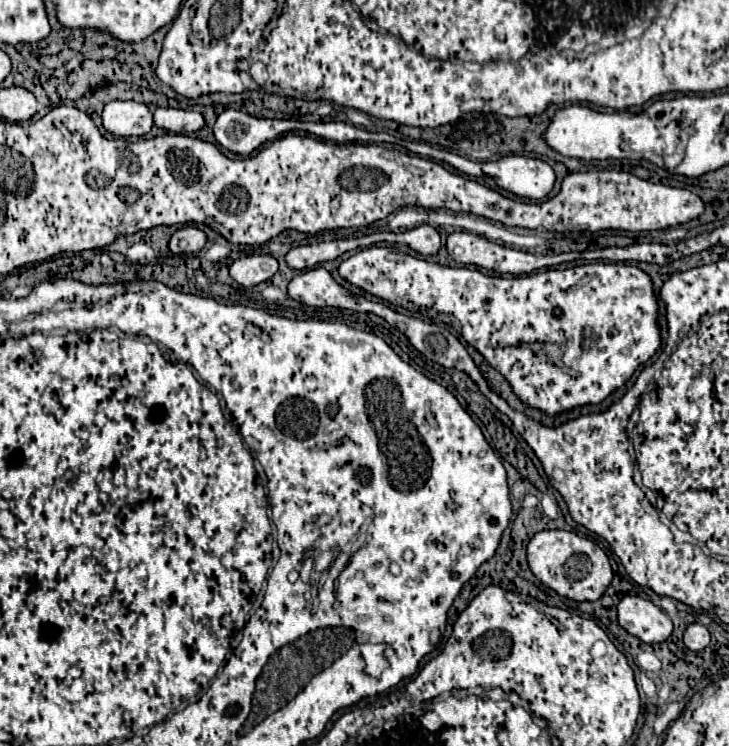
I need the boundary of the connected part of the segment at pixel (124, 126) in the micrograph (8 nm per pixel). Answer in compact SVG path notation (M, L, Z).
M108 102L102 112L102 126L118 138L144 136L152 130L152 114L140 102Z

